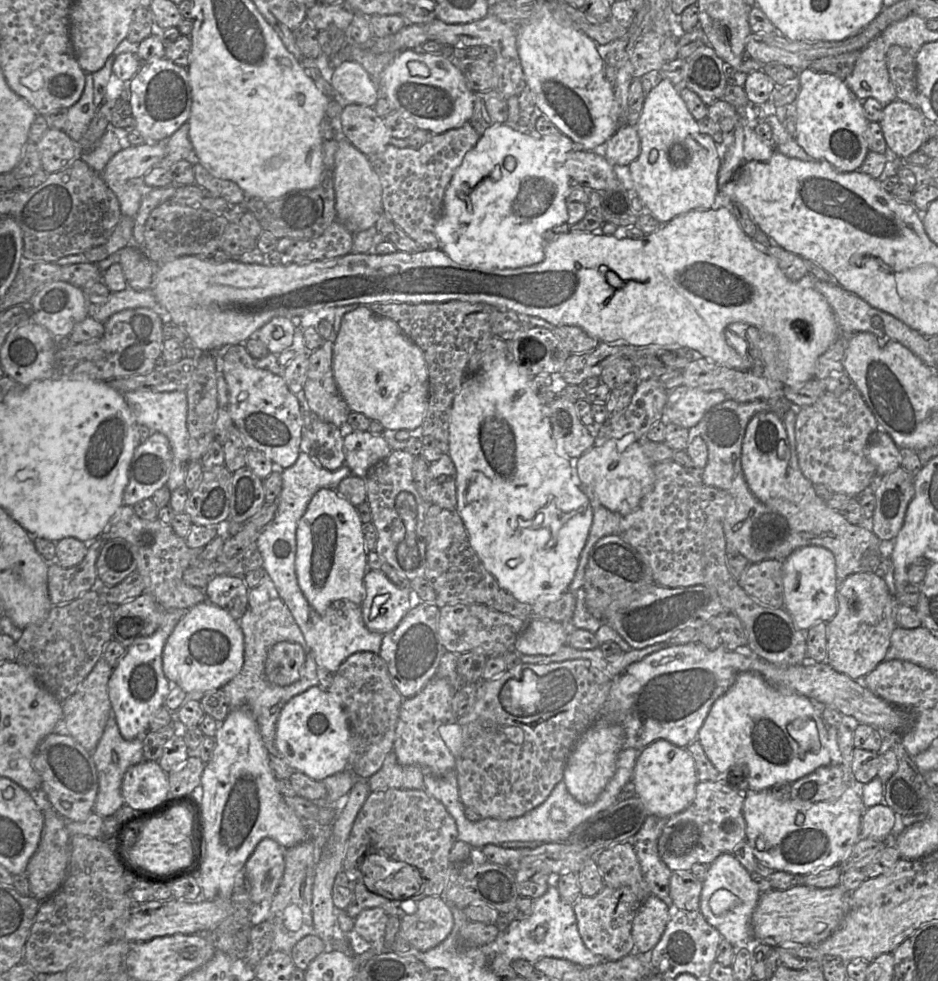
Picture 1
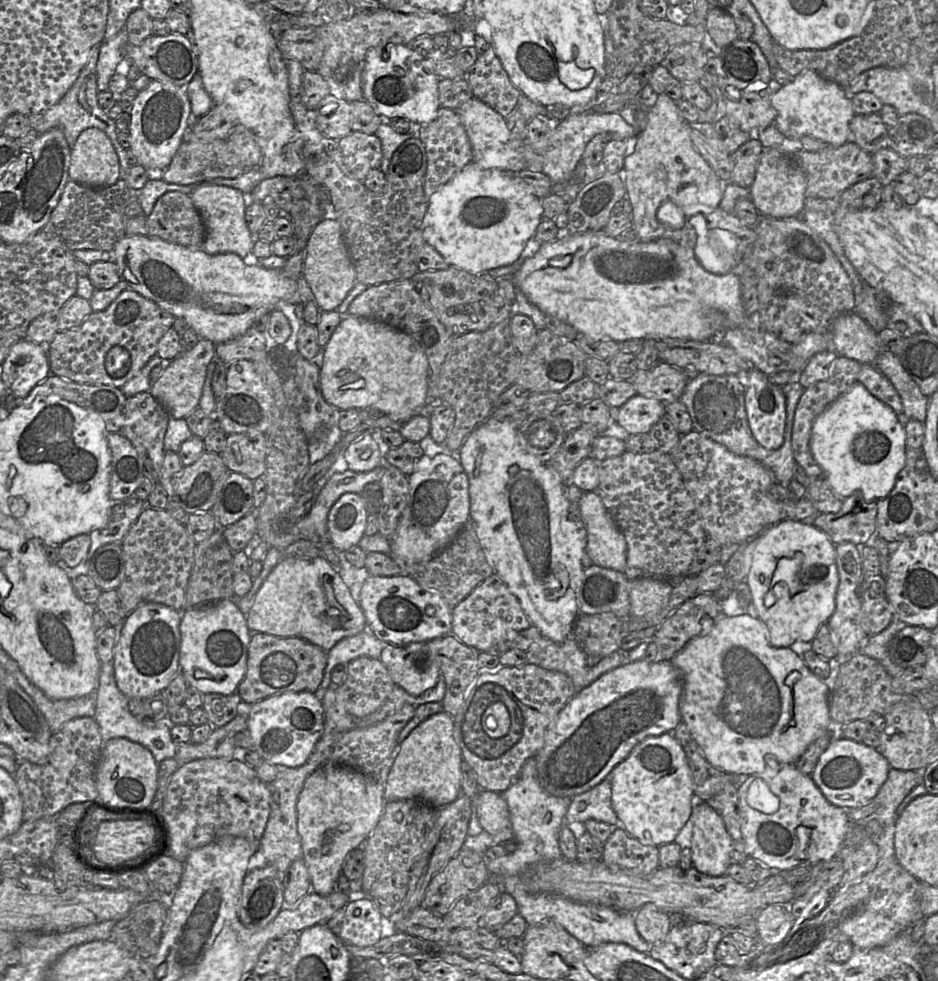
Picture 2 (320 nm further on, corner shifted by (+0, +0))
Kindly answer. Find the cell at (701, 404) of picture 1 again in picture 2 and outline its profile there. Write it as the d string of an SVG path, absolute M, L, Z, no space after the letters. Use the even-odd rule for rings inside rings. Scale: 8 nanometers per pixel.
M636 394L631 397L619 409L614 410L614 420L622 426L630 435L649 433L651 428L667 414L666 403L655 398L648 398Z

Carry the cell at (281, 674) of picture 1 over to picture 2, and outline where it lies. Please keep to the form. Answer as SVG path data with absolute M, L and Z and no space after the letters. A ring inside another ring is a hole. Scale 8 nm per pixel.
M251 633L246 673L237 693L247 704L286 692L315 693L322 682L326 665L327 652L302 638Z

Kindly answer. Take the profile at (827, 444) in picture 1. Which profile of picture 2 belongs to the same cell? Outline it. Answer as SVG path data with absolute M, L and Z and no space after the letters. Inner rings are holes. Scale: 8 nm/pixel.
M838 356L831 365L831 375L829 378L816 382L804 389L795 411L792 430L793 455L798 465L806 471L810 478L824 477L824 471L814 459L810 449L813 422L830 404L849 390L855 383L863 384L873 396L890 406L899 417L903 417L901 397L883 373L872 364L863 364L854 359Z

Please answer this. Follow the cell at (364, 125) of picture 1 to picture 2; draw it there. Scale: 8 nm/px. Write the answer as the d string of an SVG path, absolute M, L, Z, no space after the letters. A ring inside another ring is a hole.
M329 94L314 110L314 120L325 137L339 140L352 132L350 102Z

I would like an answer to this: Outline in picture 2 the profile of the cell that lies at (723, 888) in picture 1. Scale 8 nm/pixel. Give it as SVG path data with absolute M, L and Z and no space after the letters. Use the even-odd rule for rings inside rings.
M696 800L691 819L693 867L708 876L724 876L732 863L733 839L723 818L707 802Z

